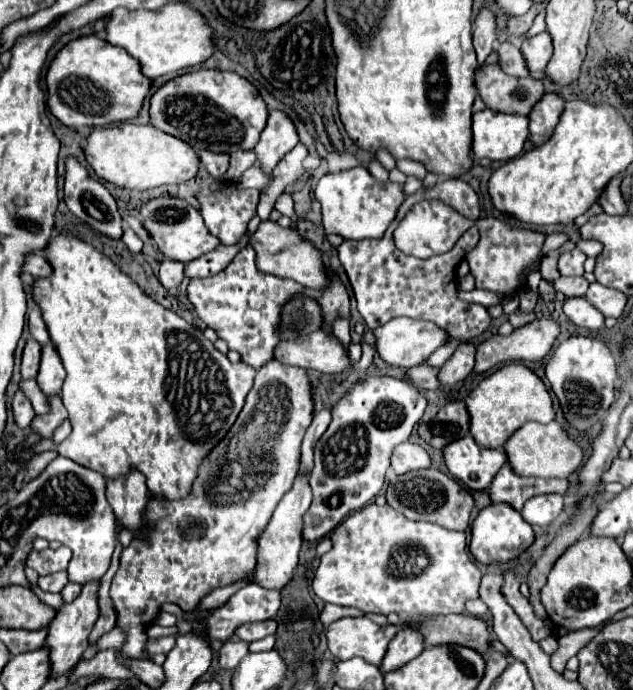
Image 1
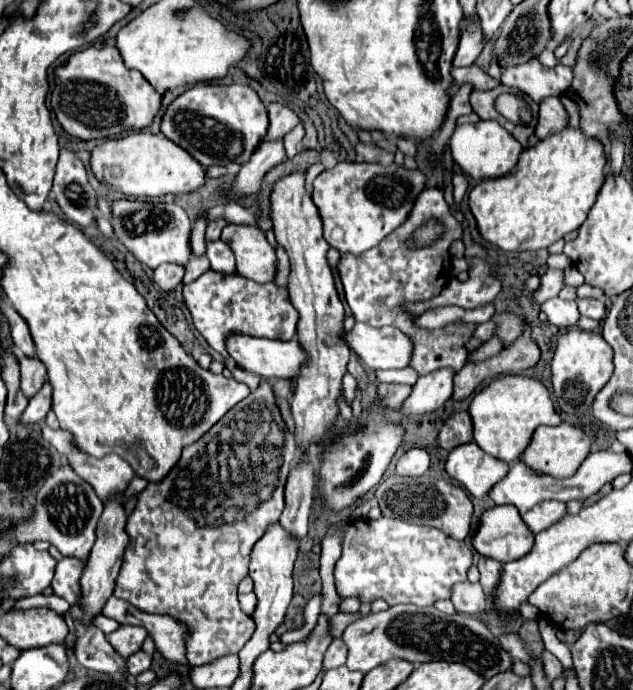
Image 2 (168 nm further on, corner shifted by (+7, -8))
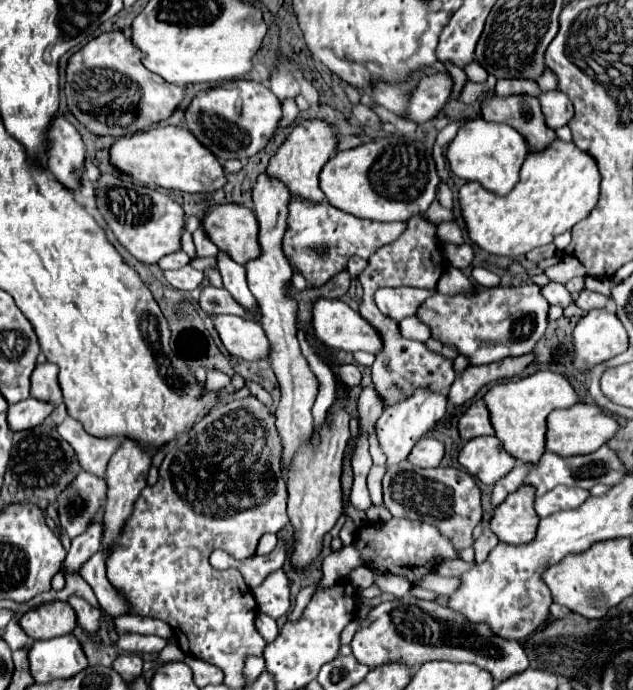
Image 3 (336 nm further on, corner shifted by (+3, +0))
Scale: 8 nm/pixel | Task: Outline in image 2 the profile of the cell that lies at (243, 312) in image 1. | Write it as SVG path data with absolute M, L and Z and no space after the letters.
M207 271L203 273L197 281L183 285L183 299L185 305L193 317L193 325L195 329L205 337L205 341L209 343L211 349L215 349L223 359L225 359L225 367L233 373L233 377L245 385L249 385L249 389L253 391L261 377L257 373L249 373L247 369L241 369L241 365L237 365L225 349L227 337L231 333L243 333L243 335L253 335L253 337L269 337L269 339L293 339L295 331L297 331L297 311L293 309L291 301L289 301L289 291L287 287L277 287L275 283L253 283L237 273L219 273L219 271Z

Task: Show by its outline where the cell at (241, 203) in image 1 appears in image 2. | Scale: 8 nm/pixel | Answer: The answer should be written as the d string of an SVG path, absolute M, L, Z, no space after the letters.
M223 239L207 241L205 255L211 261L211 269L221 271L221 273L233 273L235 271L235 255L229 249L229 245L223 243Z

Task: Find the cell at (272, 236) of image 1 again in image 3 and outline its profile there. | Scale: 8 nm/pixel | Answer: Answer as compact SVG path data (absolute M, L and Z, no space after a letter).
M239 203L213 205L205 213L201 227L205 229L207 237L219 247L219 251L227 253L241 265L261 255L257 243L257 219L251 209Z

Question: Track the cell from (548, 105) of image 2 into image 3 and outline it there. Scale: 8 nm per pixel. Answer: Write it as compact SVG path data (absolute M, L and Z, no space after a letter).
M549 91L539 95L539 103L545 115L545 123L551 129L559 129L569 123L573 117L573 105L569 103L567 95L561 91Z

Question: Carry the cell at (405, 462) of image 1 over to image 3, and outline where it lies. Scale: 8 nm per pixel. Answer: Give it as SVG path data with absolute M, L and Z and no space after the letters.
M425 437L419 439L419 443L413 447L409 461L417 467L439 467L443 455L445 455L445 445L433 437Z

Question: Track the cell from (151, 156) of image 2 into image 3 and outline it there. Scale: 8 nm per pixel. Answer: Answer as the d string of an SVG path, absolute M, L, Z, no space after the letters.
M155 127L133 137L123 137L111 147L111 163L143 185L179 189L185 193L213 193L227 183L219 159L215 159L209 149L201 147L195 135L183 127Z

